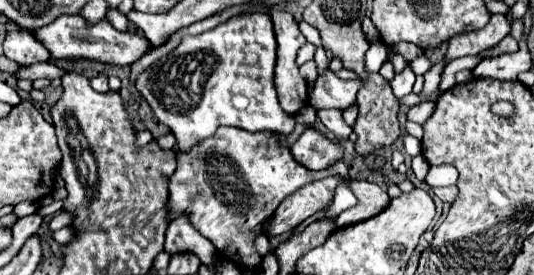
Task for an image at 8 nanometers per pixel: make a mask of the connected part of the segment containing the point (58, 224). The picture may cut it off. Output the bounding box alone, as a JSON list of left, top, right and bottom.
[48,211,74,232]

